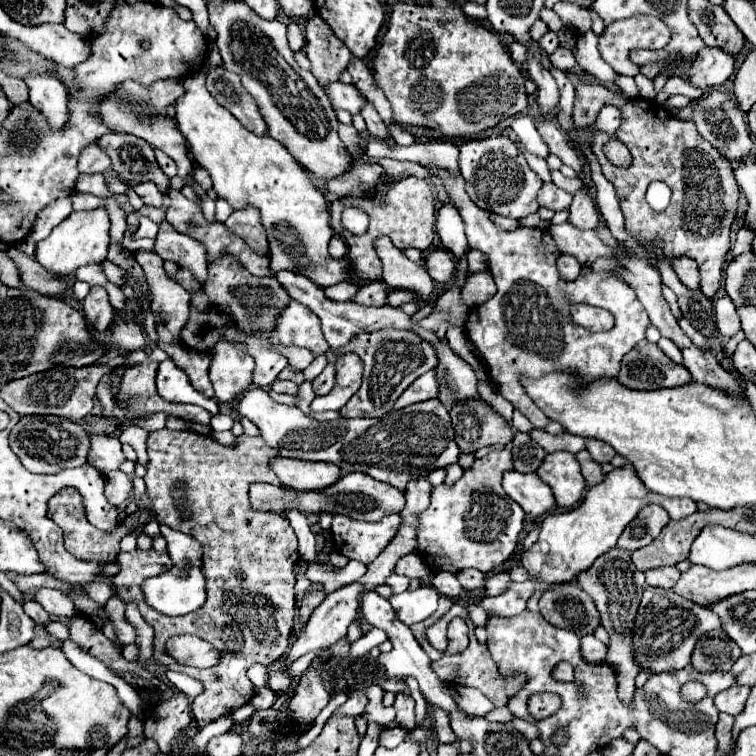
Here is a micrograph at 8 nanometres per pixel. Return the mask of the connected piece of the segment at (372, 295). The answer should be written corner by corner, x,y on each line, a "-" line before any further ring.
373,280
373,282
365,282
359,292
351,298
357,304
365,304
365,306
383,306
387,298
387,286
383,280

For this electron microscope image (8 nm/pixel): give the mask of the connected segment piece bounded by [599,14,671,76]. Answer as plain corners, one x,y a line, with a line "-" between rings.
637,14
625,20
617,20
609,26
605,26
603,34
599,36
599,52
601,58
617,72
617,74
639,74
639,68
635,68
635,64
629,60
629,52
633,48
665,48
669,44
669,28
665,26
663,20
655,18
655,16
647,16
647,14

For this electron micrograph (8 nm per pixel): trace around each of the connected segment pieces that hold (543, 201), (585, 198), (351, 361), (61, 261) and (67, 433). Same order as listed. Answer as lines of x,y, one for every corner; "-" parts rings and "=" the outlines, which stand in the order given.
547,182
539,190
539,204
551,210
565,210
571,204
571,194
557,188
553,182
=
585,188
581,192
577,192
573,196
573,204
571,204
571,214
569,214
569,222
575,224
577,228
589,228
593,230
599,224
599,212
597,212
597,204
595,198
591,196
591,190
=
349,352
338,358
335,363
335,386
329,394
317,396
311,402
313,412
339,410
347,400
359,390
363,378
363,363
354,353
=
105,208
71,212
59,226
53,228
53,232
45,240
39,242
35,258
43,268
61,276
67,276
85,264
101,264
107,258
107,248
111,242
110,226
111,222
=
23,416
9,434
11,450
19,456
21,464
37,474
55,474
65,468
87,464
89,434
83,426
57,416

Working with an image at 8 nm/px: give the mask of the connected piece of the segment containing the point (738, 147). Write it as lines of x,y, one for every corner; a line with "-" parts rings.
721,90
707,92
703,98
691,102
687,108
681,108
679,118
681,120
691,118
695,122
699,134
705,140
709,140
721,152
721,156
727,158
729,162
747,162
751,158
751,148
753,148
751,132
747,128
745,114
739,110
739,106
737,106
737,102
733,100
731,94
721,92

